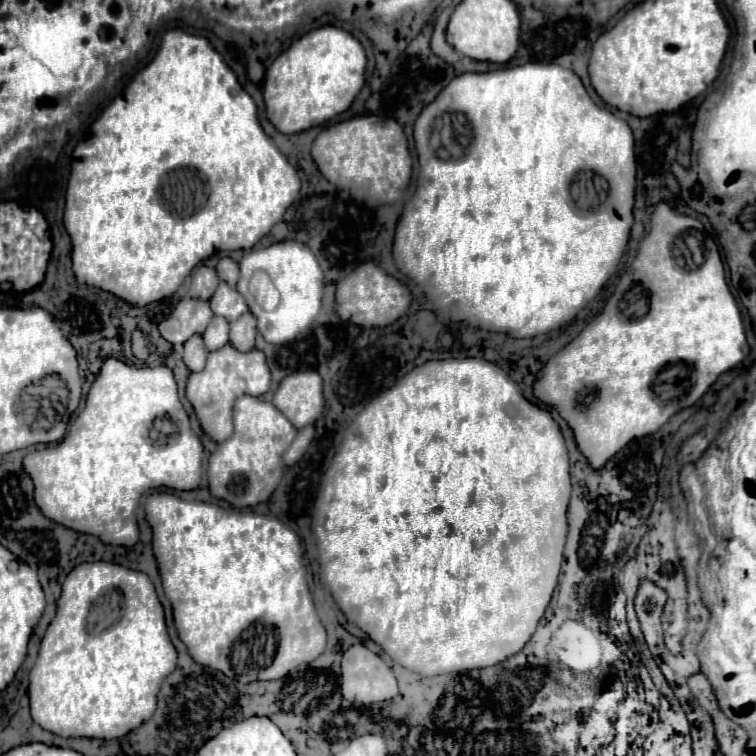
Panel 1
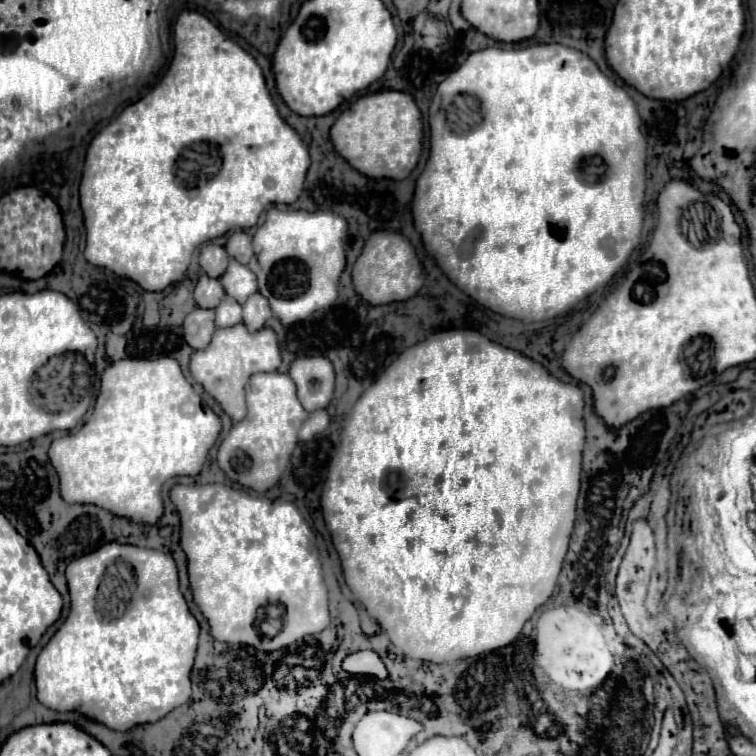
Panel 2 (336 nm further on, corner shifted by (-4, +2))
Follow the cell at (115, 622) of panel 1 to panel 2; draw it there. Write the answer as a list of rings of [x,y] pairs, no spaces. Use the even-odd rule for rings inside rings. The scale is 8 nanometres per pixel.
[[[105,544],[103,548],[73,560],[67,566],[67,586],[71,594],[71,612],[55,636],[37,656],[35,684],[37,700],[57,712],[79,712],[89,720],[101,722],[111,730],[131,730],[139,724],[149,724],[161,720],[173,708],[185,704],[191,696],[191,668],[199,638],[199,624],[189,614],[187,602],[179,592],[177,566],[171,556],[137,546],[125,544]],[[117,558],[127,560],[135,572],[135,592],[133,606],[127,606],[127,614],[117,614],[117,618],[103,618],[97,610],[97,594],[103,574],[111,562]]]

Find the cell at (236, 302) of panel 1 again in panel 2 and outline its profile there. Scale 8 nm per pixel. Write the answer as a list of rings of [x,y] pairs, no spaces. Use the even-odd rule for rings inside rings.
[[[229,260],[227,272],[221,276],[221,286],[239,304],[245,304],[245,300],[257,292],[257,278],[247,266],[237,260]]]

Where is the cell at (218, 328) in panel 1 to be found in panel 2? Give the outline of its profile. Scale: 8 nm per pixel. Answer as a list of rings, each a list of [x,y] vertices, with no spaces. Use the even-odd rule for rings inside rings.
[[[225,296],[219,304],[219,308],[215,308],[215,326],[217,328],[227,328],[227,326],[235,326],[241,322],[241,306],[231,300],[229,296]]]

